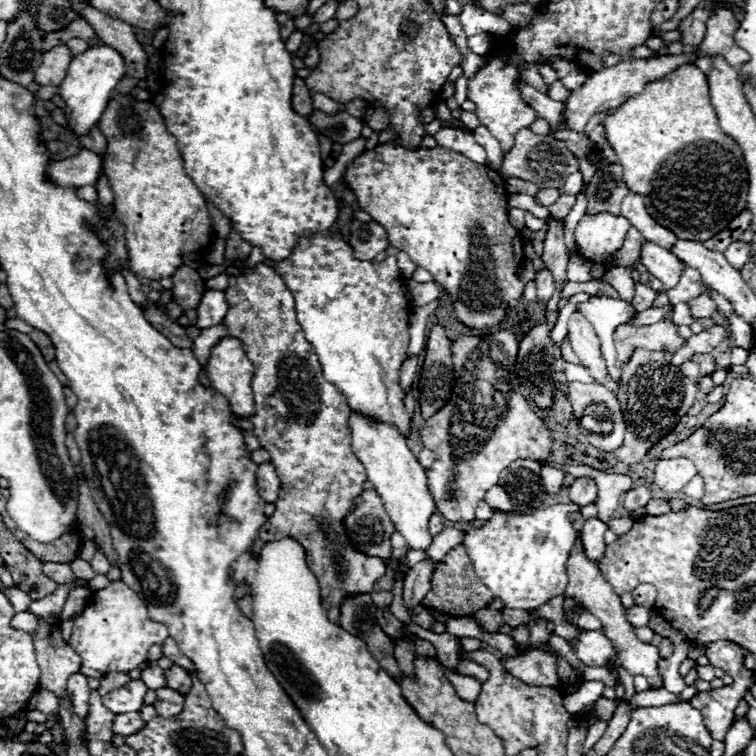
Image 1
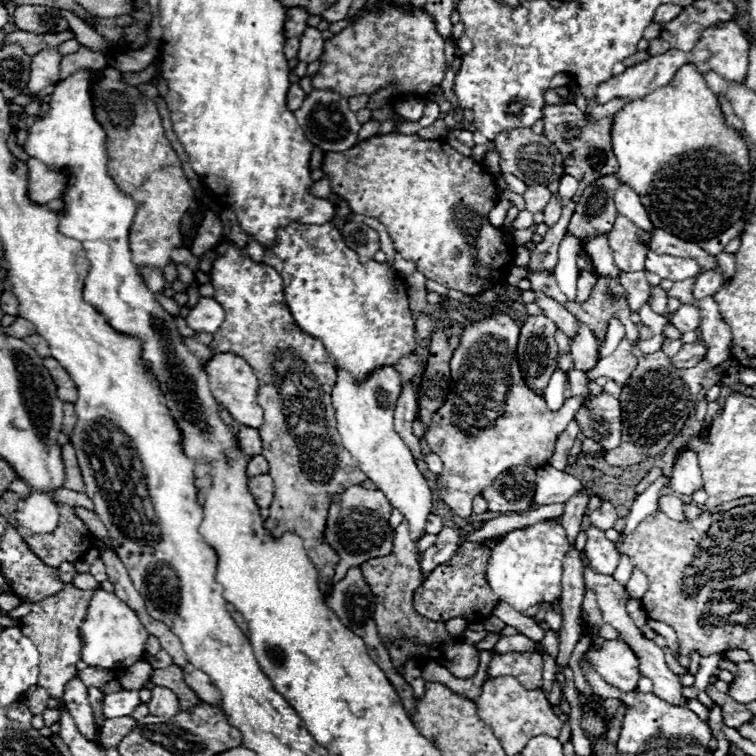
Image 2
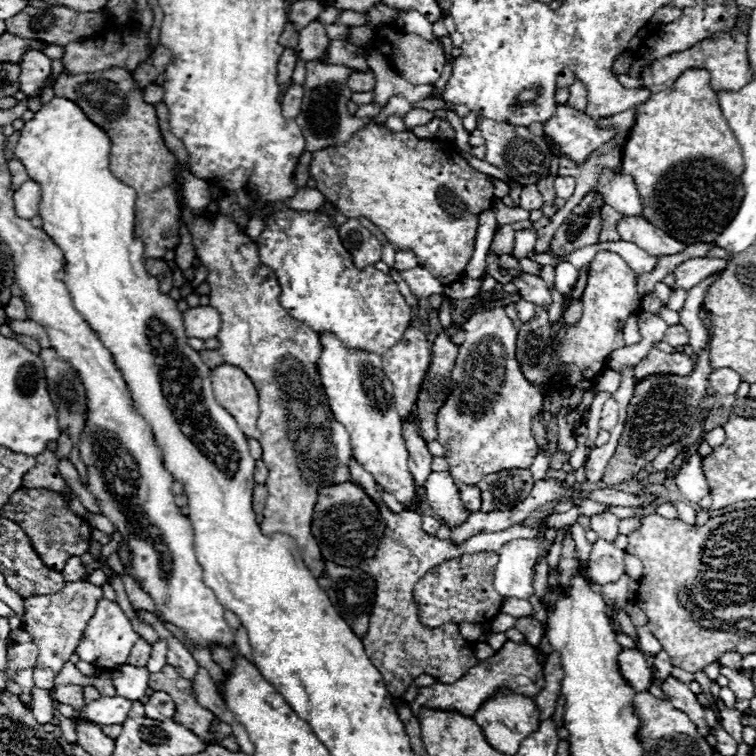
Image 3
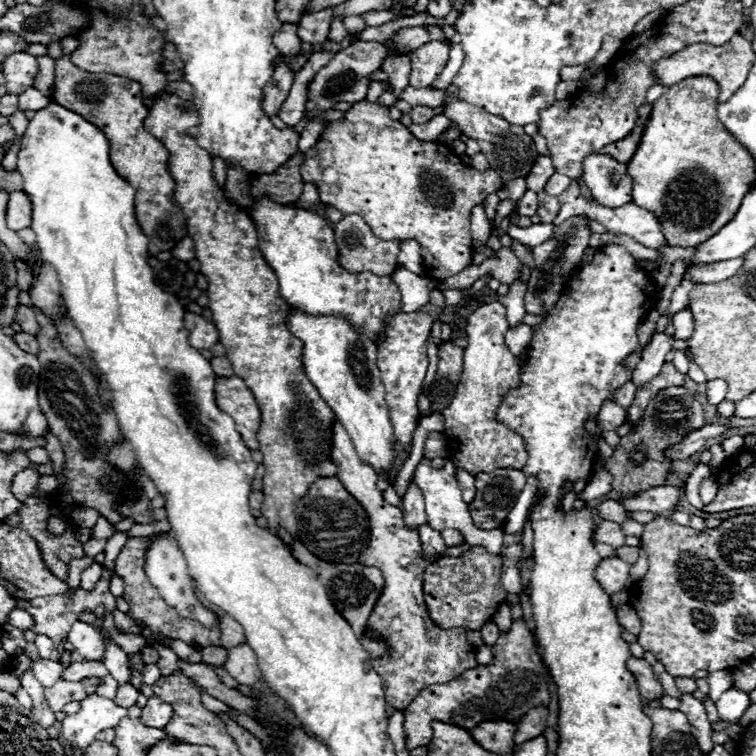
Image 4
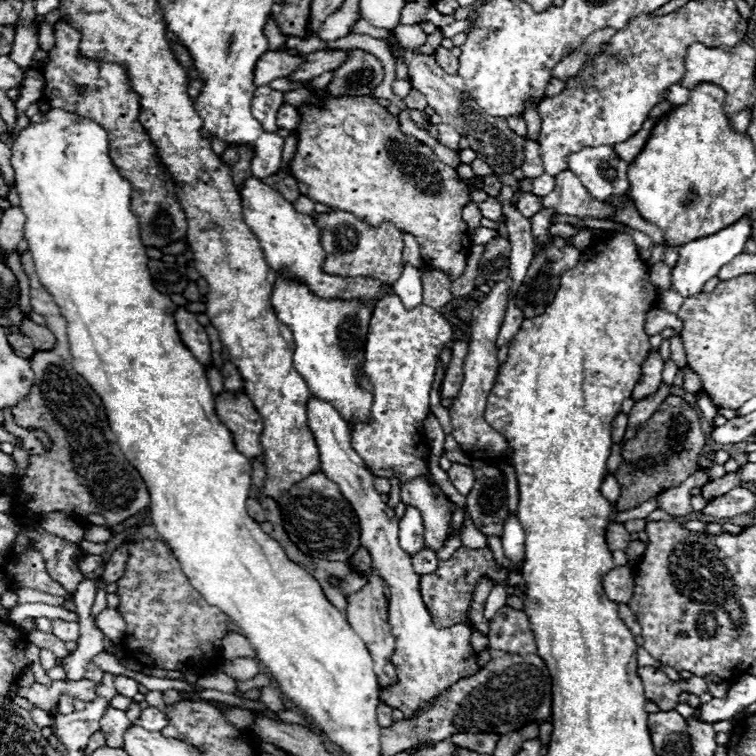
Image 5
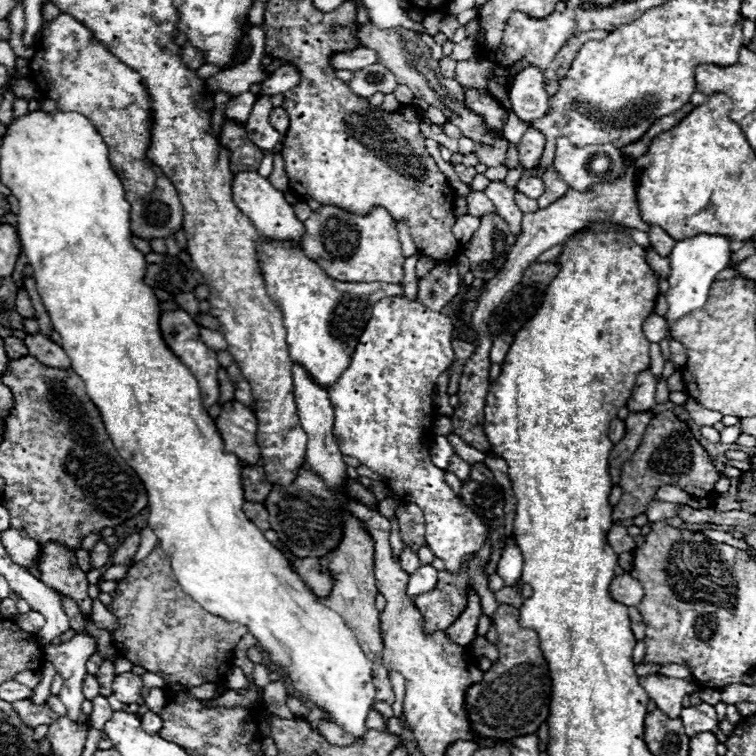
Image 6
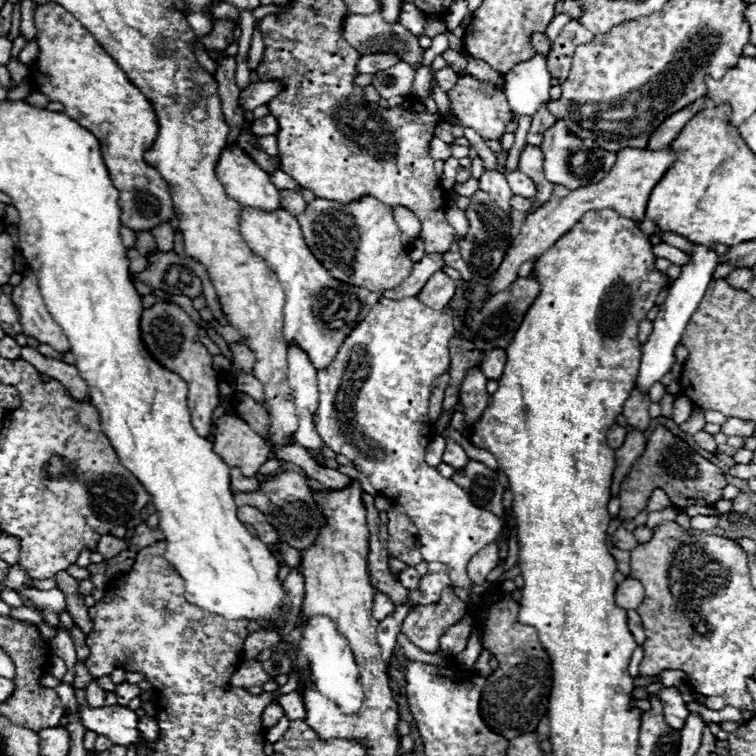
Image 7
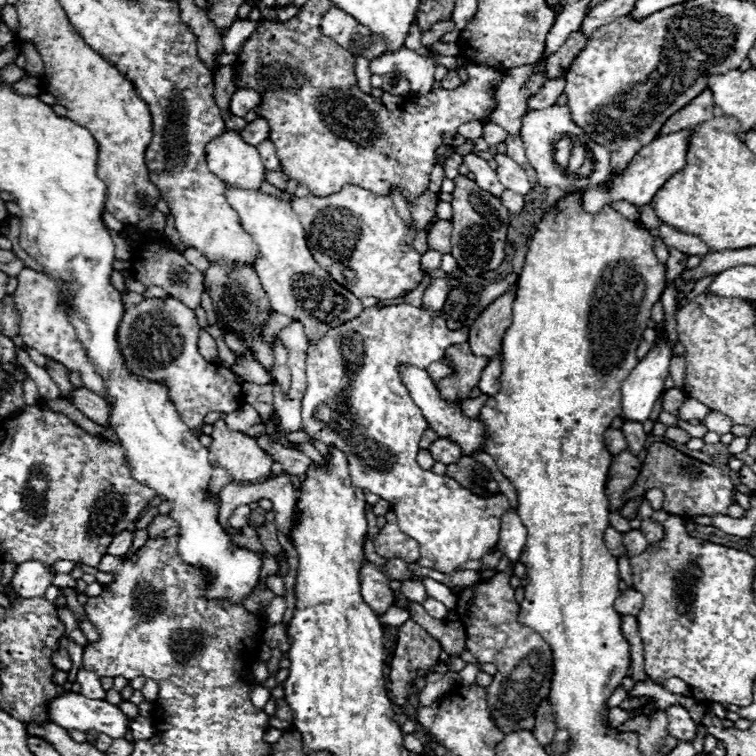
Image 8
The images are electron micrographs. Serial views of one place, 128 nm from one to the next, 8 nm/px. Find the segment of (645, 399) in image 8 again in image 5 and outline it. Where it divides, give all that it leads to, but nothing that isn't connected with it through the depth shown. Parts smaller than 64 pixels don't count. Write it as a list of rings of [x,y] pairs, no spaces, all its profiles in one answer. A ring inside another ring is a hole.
[[[742,218],[740,222],[732,224],[730,228],[720,230],[720,232],[716,232],[712,236],[706,236],[706,238],[682,244],[678,248],[678,262],[672,268],[672,290],[678,292],[682,298],[692,298],[692,296],[700,294],[704,290],[704,284],[710,278],[714,278],[724,264],[728,264],[734,256],[742,254],[744,242],[750,240],[750,230],[752,230],[750,220]]]

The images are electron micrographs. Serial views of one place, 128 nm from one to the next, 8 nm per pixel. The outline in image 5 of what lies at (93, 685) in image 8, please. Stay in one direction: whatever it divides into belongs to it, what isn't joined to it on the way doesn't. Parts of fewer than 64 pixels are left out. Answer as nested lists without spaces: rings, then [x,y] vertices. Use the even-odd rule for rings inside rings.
[[[106,706],[104,716],[102,716],[102,726],[100,726],[100,730],[106,736],[106,746],[122,748],[122,734],[128,726],[130,726],[130,720],[126,718],[126,712]]]

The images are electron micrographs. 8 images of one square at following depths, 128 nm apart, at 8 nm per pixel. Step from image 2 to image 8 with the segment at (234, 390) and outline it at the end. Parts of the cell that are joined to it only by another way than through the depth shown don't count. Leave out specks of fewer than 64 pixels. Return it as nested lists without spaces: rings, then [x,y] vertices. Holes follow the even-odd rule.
[[[224,420],[214,424],[208,458],[212,466],[228,470],[232,480],[238,482],[264,480],[270,476],[272,468],[270,456],[256,444],[256,440],[228,430]]]

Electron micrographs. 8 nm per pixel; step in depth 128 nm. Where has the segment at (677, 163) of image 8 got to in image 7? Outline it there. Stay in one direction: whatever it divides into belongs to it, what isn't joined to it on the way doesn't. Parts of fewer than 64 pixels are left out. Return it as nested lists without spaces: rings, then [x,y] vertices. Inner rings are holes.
[[[670,146],[666,150],[620,150],[616,164],[606,174],[604,180],[598,184],[588,184],[586,188],[568,190],[564,186],[554,186],[554,194],[550,196],[550,202],[546,206],[536,208],[532,214],[526,216],[524,224],[520,226],[520,232],[516,234],[502,266],[494,274],[494,280],[490,284],[490,294],[506,290],[520,268],[522,262],[534,260],[538,254],[548,250],[562,234],[566,234],[588,210],[602,210],[602,208],[614,208],[620,216],[626,216],[630,220],[642,220],[646,214],[646,204],[650,198],[652,188],[658,180],[668,172],[668,168],[678,160],[678,156],[672,152]]]

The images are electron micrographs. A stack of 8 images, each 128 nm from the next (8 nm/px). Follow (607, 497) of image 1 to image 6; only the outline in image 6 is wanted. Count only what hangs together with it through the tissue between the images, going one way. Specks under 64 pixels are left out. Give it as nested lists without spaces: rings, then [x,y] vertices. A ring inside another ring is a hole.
[[[614,524],[614,526],[610,528],[610,532],[608,532],[608,544],[612,546],[612,550],[614,550],[616,554],[632,552],[632,550],[636,548],[634,538],[626,532],[624,526],[618,526],[618,524]]]

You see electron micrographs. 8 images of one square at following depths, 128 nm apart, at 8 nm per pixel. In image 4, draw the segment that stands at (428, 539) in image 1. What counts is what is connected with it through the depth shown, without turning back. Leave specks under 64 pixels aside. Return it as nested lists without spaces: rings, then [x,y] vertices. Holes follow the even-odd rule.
[[[288,308],[288,330],[304,342],[304,370],[310,382],[320,392],[322,400],[344,424],[360,458],[368,462],[376,472],[386,474],[392,470],[396,450],[392,444],[392,426],[388,420],[388,408],[384,402],[384,386],[380,370],[376,366],[376,346],[366,334],[354,328],[346,318],[332,314],[310,316],[300,310]]]

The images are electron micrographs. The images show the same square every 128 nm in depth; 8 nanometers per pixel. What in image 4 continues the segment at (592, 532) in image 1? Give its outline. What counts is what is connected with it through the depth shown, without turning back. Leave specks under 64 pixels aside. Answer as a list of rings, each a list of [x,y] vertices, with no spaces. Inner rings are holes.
[[[608,558],[602,560],[594,572],[598,584],[608,592],[616,594],[622,590],[628,590],[628,578],[630,578],[630,564],[626,564],[620,558]]]

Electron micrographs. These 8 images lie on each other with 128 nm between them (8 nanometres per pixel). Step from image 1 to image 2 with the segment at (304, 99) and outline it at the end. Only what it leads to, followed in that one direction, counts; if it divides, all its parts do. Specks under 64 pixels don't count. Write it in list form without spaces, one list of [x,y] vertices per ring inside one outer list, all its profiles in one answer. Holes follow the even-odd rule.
[[[292,84],[292,86],[288,88],[288,94],[286,94],[286,106],[288,106],[288,110],[296,112],[296,110],[302,106],[304,96],[306,96],[304,90],[302,90],[298,84]]]

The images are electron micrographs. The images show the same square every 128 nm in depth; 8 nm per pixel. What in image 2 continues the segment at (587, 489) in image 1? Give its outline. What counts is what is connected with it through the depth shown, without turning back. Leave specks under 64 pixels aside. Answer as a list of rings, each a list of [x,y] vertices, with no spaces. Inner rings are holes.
[[[576,494],[574,498],[570,498],[570,502],[564,504],[562,526],[566,530],[566,536],[568,536],[570,546],[574,546],[574,540],[576,540],[576,536],[580,532],[580,522],[582,522],[586,504],[588,504],[588,496],[582,496],[582,494]]]

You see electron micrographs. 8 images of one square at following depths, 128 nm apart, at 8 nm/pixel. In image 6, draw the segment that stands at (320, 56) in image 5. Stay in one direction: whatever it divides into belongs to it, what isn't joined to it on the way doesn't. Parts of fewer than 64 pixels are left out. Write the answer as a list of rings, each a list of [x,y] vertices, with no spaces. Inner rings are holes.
[[[356,48],[352,52],[340,52],[332,56],[332,64],[336,70],[360,70],[378,62],[378,54],[370,48]],[[280,66],[272,76],[268,76],[262,84],[260,84],[260,94],[258,96],[276,96],[276,94],[284,94],[290,88],[294,88],[298,84],[298,70],[296,66]]]

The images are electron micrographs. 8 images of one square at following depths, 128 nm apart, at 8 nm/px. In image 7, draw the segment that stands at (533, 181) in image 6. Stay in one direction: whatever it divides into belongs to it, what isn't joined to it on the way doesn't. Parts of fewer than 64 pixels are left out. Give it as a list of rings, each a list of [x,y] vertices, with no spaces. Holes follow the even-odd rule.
[[[516,168],[516,170],[512,170],[512,172],[504,172],[504,176],[506,176],[506,180],[510,182],[510,188],[514,190],[516,196],[534,200],[534,196],[536,196],[536,186],[534,186],[534,182],[532,182],[522,170]]]

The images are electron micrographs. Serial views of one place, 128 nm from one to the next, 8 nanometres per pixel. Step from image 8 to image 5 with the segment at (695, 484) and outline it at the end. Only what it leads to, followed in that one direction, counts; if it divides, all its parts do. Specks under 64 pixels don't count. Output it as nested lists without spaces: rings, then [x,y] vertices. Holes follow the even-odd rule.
[[[668,396],[658,408],[658,414],[654,414],[654,418],[650,418],[650,422],[646,422],[646,426],[622,448],[624,462],[616,472],[622,494],[618,498],[616,510],[622,512],[638,508],[642,502],[656,498],[656,494],[660,494],[662,490],[680,486],[688,476],[698,470],[698,458],[702,448],[704,434],[698,414],[682,398]]]

